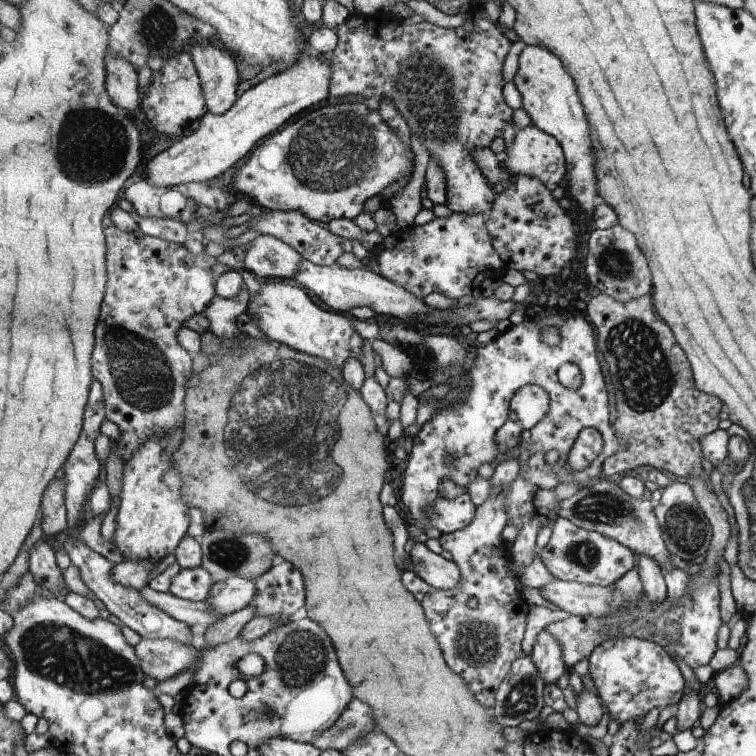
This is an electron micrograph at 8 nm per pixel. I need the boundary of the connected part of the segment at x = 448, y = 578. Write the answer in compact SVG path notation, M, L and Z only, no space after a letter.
M424 542L410 544L409 554L413 558L413 573L423 577L435 588L452 589L461 582L459 565L453 559L445 560L440 553L433 553Z

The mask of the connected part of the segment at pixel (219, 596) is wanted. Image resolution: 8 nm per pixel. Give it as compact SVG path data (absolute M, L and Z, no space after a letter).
M233 577L218 583L215 582L209 599L205 602L218 615L232 615L250 606L256 588L256 581Z

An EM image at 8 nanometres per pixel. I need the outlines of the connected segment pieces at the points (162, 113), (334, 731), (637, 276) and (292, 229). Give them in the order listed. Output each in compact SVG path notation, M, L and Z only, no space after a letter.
M181 51L164 58L162 67L151 76L150 85L142 98L141 109L153 125L152 130L159 135L168 134L172 141L193 130L208 111L208 106L191 52Z
M355 698L349 703L339 720L312 743L322 751L327 749L343 751L355 746L361 737L372 731L371 728L375 728L375 722L371 718L371 708L365 702Z
M621 224L610 229L591 230L585 272L589 276L588 280L591 280L593 286L597 286L601 293L608 294L622 303L652 294L653 280L651 280L649 262L641 252L635 234Z
M265 210L265 215L261 217L252 230L261 234L273 235L290 244L298 250L305 259L318 265L331 266L338 262L339 257L345 253L343 250L343 240L340 236L333 234L333 231L326 225L312 221L299 211L269 211Z

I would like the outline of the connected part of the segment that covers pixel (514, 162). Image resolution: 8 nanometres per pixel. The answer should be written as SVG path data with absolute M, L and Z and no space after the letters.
M535 124L523 130L516 130L515 140L509 149L509 157L504 168L507 173L515 172L539 177L551 190L565 185L568 176L568 162L562 145L554 136Z

